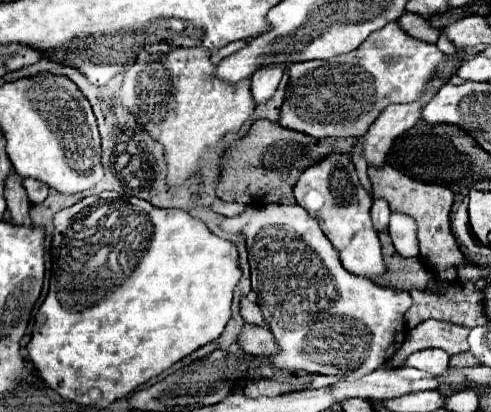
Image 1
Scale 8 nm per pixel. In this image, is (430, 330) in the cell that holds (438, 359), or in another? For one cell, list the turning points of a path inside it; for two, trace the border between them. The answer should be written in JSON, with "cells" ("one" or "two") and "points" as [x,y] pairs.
{"cells":"two","points":[[405,365],[405,360],[412,353],[431,348],[444,350],[444,352],[447,352],[451,357]]}

